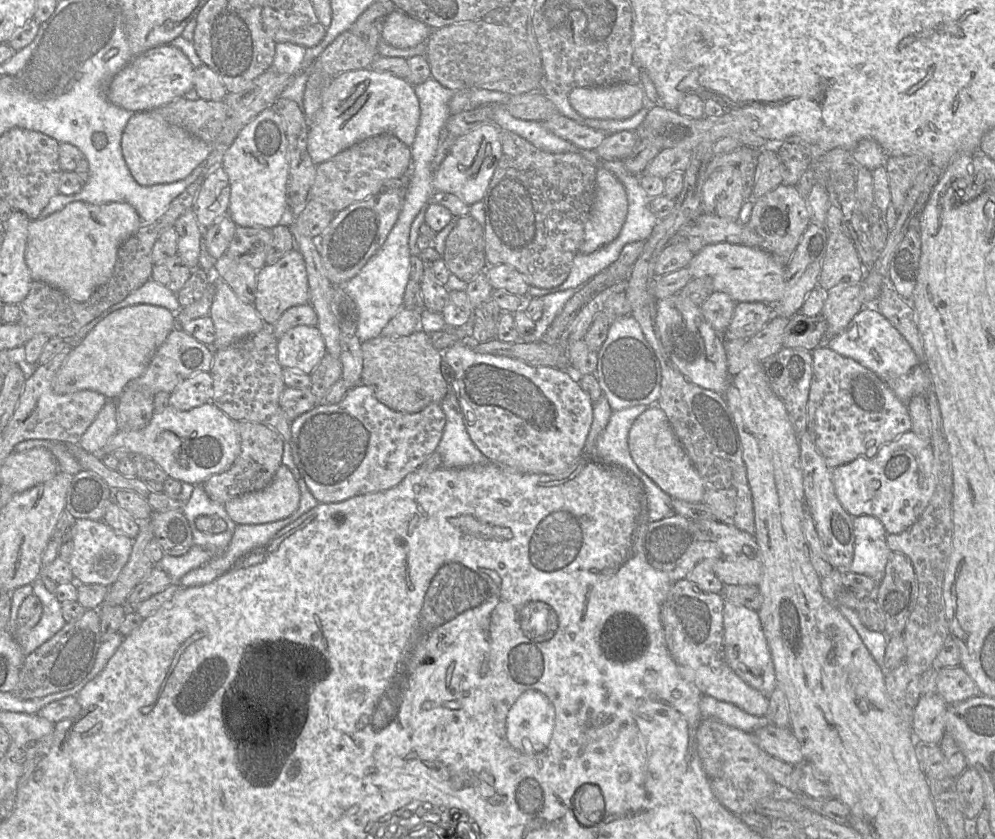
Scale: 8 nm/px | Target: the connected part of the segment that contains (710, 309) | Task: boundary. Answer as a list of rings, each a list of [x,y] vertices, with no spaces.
[[[713,292],[701,305],[704,320],[725,339],[725,332],[732,320],[735,302],[724,292]]]

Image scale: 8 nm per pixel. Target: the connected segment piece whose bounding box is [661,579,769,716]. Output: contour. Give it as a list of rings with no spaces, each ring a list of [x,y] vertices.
[[[686,579],[674,582],[661,607],[667,649],[681,677],[695,684],[702,695],[732,703],[751,715],[764,716],[769,707],[767,696],[744,682],[724,659],[723,607],[719,593],[702,592]]]

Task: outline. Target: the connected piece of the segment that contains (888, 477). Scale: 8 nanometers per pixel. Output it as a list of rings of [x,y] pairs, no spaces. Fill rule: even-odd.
[[[911,430],[882,445],[871,458],[859,457],[832,469],[835,494],[845,511],[853,517],[868,515],[877,518],[887,534],[900,534],[918,520],[936,491],[937,477],[937,464],[931,440],[923,440]]]

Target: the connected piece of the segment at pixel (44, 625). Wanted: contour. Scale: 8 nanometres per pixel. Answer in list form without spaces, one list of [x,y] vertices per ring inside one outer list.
[[[40,576],[33,582],[33,585],[21,586],[11,593],[10,619],[6,629],[11,632],[13,637],[18,610],[22,602],[31,594],[40,599],[43,611],[39,622],[27,635],[19,638],[19,644],[25,656],[53,637],[66,623],[62,616],[61,603],[54,593],[46,589]]]

